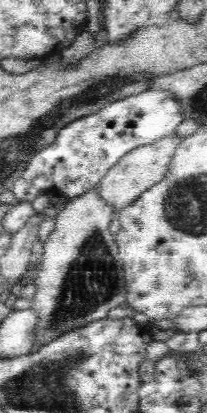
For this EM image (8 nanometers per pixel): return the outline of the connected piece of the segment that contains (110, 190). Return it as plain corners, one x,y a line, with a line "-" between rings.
173,133
173,135
163,137
163,139
155,141
155,143
141,145
129,151
129,153
117,160
117,163
109,169
105,177
100,181
100,192
116,206
116,209
121,209
121,205
127,205
139,193
143,193
149,186
155,185
157,181
161,181
165,177
170,161
184,139
184,134

